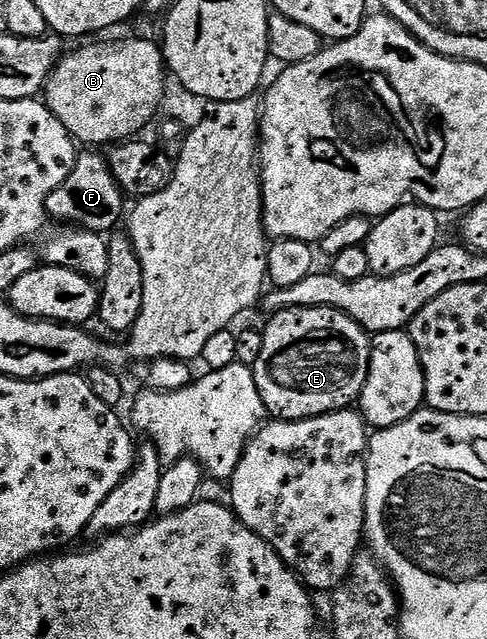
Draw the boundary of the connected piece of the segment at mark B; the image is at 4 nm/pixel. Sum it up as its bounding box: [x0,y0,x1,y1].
[42,40,166,146]

